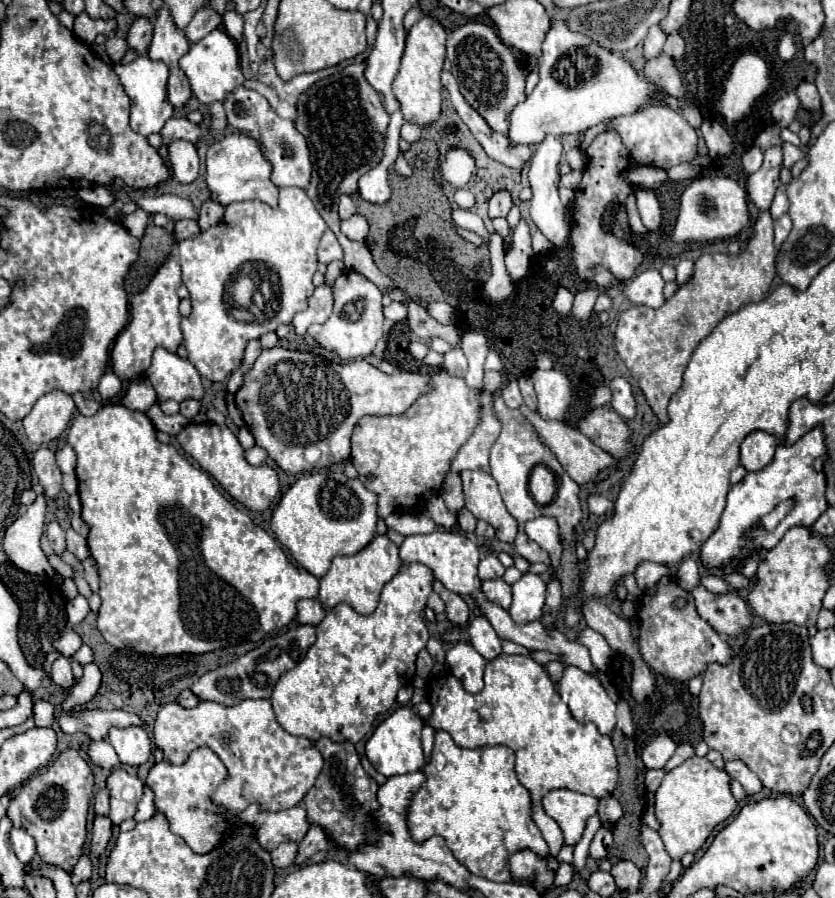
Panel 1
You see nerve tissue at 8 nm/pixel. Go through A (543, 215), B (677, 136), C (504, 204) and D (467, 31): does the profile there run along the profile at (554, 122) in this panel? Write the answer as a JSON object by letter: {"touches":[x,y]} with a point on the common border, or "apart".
{"A":{"touches":[545,137]},"B":{"touches":[638,110]},"C":"apart","D":{"touches":[511,113]}}

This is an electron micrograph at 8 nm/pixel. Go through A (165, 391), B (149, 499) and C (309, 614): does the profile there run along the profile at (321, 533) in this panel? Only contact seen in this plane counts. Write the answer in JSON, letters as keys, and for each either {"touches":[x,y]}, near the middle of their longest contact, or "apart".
{"A":"apart","B":{"touches":[293,560]},"C":"apart"}

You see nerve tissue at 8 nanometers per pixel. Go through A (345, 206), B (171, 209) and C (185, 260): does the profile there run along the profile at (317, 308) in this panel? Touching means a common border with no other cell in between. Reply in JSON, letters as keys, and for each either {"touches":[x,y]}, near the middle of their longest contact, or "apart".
{"A":"apart","B":"apart","C":{"touches":[305,309]}}

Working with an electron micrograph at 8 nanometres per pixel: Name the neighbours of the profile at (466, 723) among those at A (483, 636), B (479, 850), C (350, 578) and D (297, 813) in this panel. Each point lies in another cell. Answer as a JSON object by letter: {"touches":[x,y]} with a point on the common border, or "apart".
{"A":{"touches":[495,658]},"B":{"touches":[515,774]},"C":"apart","D":"apart"}

